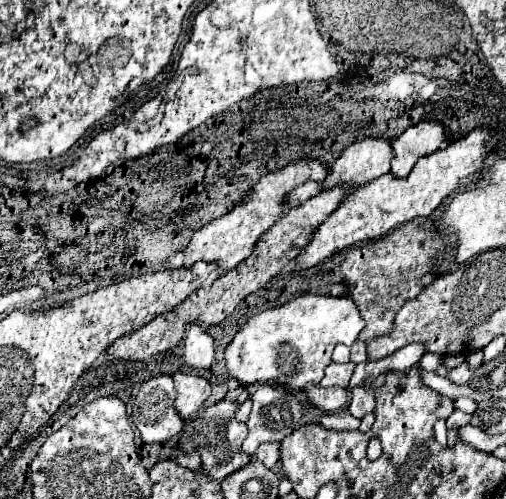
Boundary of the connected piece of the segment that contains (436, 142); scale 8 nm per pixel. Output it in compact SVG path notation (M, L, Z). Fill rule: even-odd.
M424 120L416 126L410 126L404 134L394 138L392 146L396 152L396 158L392 162L392 172L398 178L406 178L418 158L436 152L448 144L448 134L442 122Z

